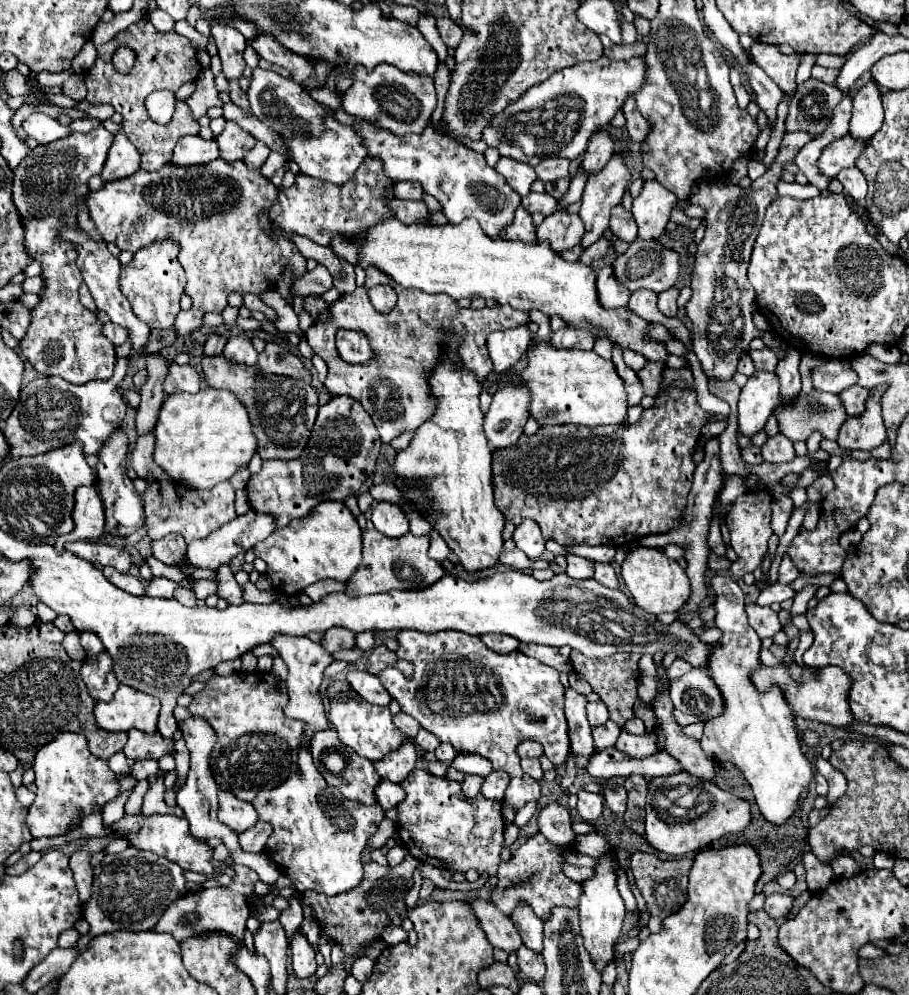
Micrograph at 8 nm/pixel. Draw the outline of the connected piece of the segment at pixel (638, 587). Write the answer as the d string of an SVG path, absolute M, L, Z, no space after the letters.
M638 547L634 551L630 551L622 563L622 571L620 571L626 589L630 591L630 597L634 601L634 605L638 605L640 609L644 609L646 613L652 615L660 615L660 613L674 613L682 607L682 603L686 603L686 597L690 595L690 581L684 573L684 569L668 559L662 551L658 549L648 549L648 547Z

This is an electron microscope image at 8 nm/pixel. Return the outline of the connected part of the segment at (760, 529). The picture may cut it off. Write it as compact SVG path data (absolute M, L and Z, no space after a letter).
M760 489L754 493L744 493L734 501L730 513L726 515L726 523L730 527L730 545L738 555L738 561L734 561L730 567L730 573L736 579L742 579L746 573L756 571L762 563L762 557L768 549L768 539L772 535L770 503L772 503L772 495L766 489Z

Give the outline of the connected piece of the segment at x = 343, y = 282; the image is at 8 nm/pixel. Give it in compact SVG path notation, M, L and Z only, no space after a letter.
M272 223L272 229L278 233L278 235L284 235L288 237L292 243L296 243L296 249L304 255L304 257L312 257L316 259L320 265L324 265L330 275L334 277L334 287L344 295L344 293L352 293L356 289L356 275L355 270L350 263L346 263L344 259L336 257L332 253L330 247L322 247L314 241L308 241L306 237L300 237L300 235L294 235L294 233L288 233L288 231L282 231L278 229L274 223Z

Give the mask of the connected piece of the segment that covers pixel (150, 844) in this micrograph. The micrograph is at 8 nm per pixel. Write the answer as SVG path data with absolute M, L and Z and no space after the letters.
M124 815L120 821L112 823L110 825L112 833L126 839L130 843L130 847L136 847L136 849L142 849L142 851L150 851L154 855L162 855L170 861L176 861L180 863L184 869L188 871L196 871L196 873L204 873L204 875L210 875L214 877L216 881L220 881L223 886L227 886L231 883L232 877L230 875L218 875L214 865L210 863L212 859L212 849L206 845L206 841L198 841L190 835L190 829L188 829L188 821L184 817L176 817L176 815Z

